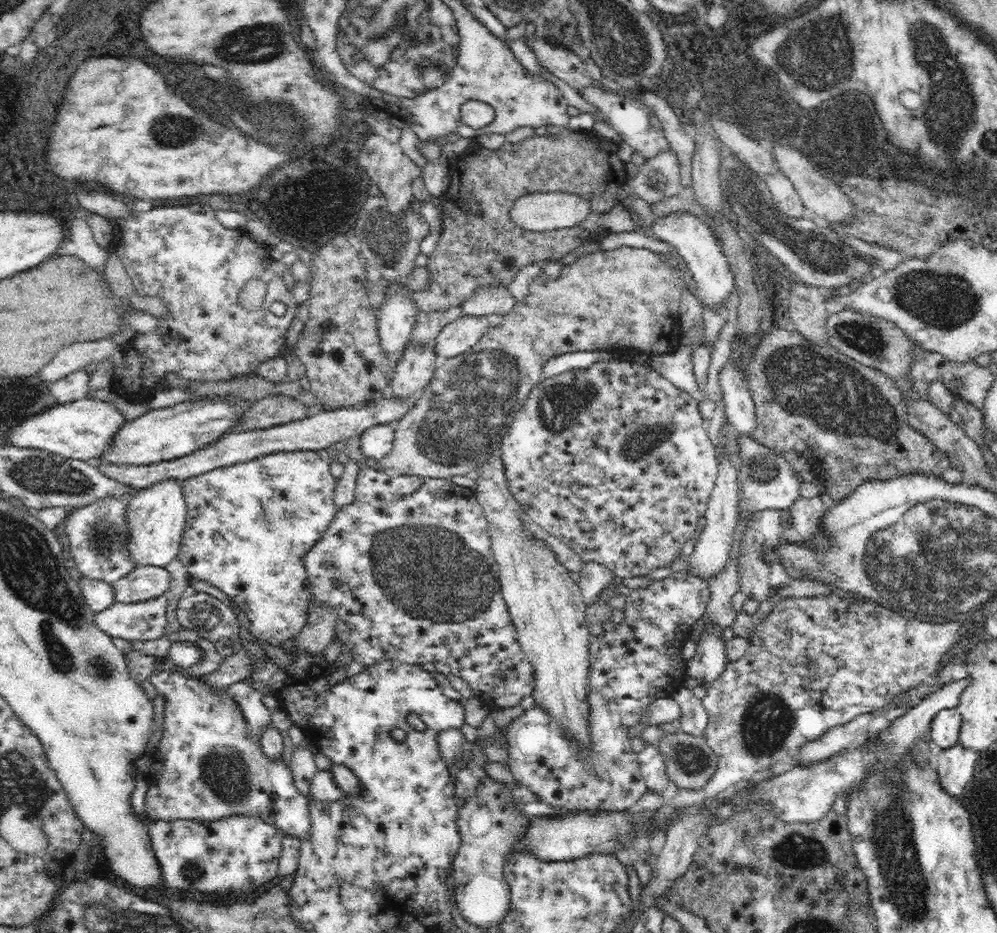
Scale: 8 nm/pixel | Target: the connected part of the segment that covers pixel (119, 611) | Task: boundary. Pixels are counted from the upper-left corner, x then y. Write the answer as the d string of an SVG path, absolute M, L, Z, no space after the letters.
M164 595L128 604L115 602L94 615L96 626L108 636L124 640L154 640L167 628Z

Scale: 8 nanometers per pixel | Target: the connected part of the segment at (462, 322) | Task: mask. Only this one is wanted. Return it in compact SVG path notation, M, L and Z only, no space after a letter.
M463 314L444 327L438 335L439 355L456 357L473 349L483 334L493 325L494 318L486 314Z

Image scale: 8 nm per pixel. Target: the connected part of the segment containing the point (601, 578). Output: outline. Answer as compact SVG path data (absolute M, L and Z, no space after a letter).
M584 560L577 583L587 605L596 603L603 588L612 582L614 572L595 560Z

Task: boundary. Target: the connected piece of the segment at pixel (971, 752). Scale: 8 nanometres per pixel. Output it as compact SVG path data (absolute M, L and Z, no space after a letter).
M962 743L943 749L938 756L939 775L943 779L943 785L953 794L962 796L962 790L972 780L981 756L980 751Z

